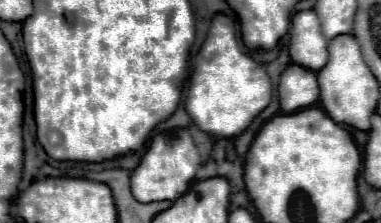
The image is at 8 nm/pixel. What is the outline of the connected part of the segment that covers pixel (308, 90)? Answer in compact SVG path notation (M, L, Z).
M291 64L279 80L279 102L281 110L291 114L295 110L307 108L319 100L317 74L305 70L303 66Z

